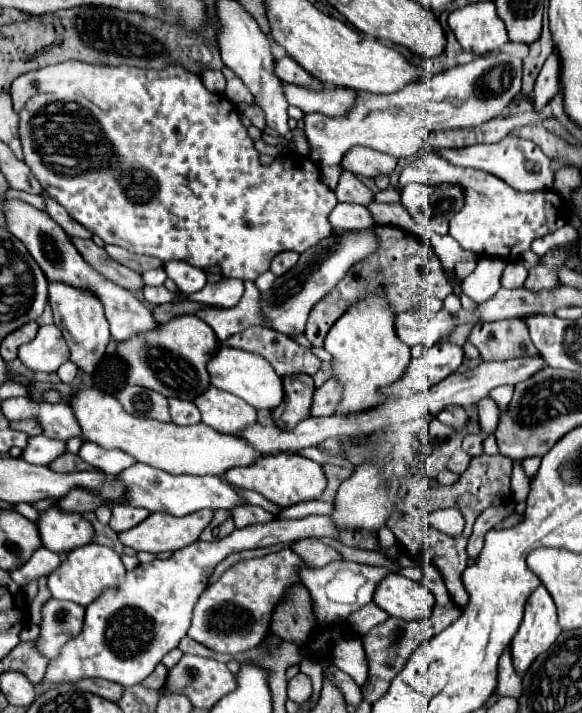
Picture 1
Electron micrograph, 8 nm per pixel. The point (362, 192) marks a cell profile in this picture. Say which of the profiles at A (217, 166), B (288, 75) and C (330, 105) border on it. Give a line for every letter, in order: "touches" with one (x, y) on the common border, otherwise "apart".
A: touches (335, 196)
B: apart
C: apart

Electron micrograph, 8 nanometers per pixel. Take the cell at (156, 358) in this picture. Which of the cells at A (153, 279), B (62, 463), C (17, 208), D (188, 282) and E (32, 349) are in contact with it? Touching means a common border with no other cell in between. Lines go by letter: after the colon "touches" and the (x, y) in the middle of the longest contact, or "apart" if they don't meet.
A: apart
B: apart
C: touches (139, 334)
D: apart
E: apart

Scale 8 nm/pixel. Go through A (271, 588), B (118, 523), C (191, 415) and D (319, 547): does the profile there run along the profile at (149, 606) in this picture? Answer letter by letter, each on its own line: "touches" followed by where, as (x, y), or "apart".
A: touches (193, 609)
B: apart
C: apart
D: touches (306, 537)

